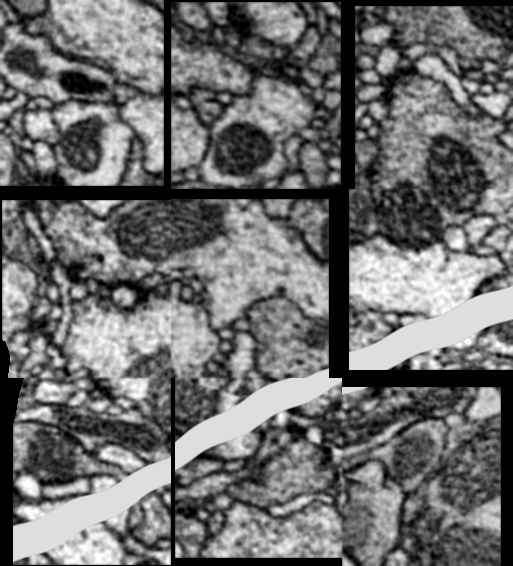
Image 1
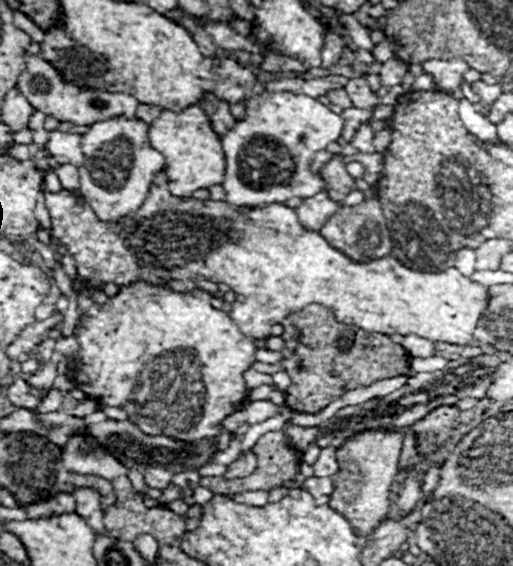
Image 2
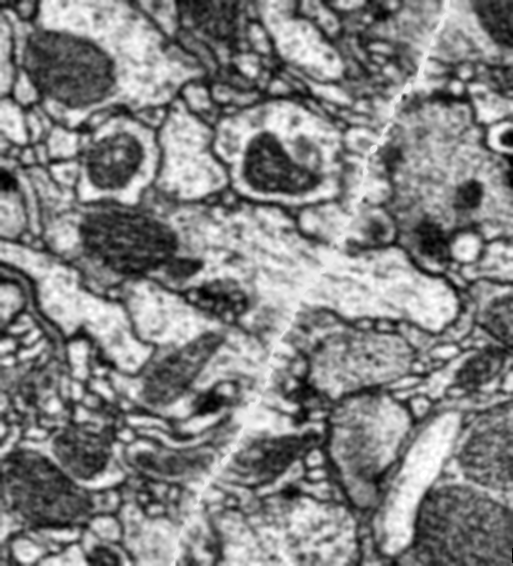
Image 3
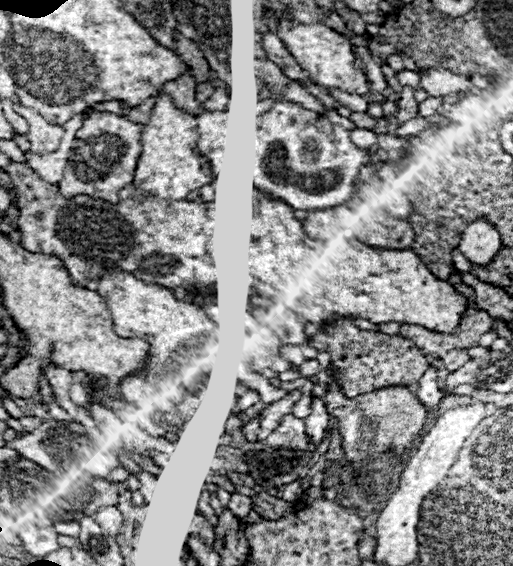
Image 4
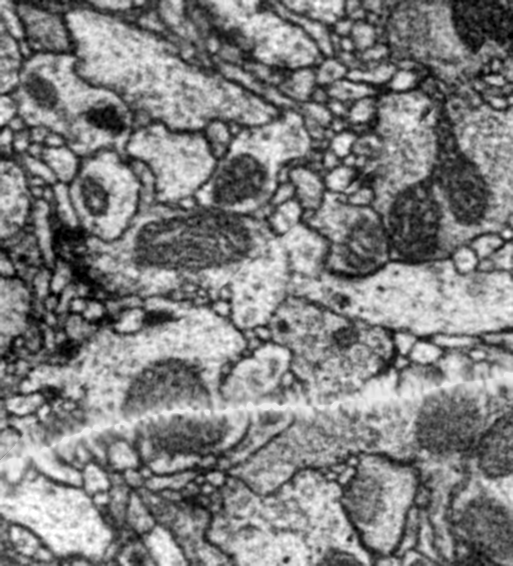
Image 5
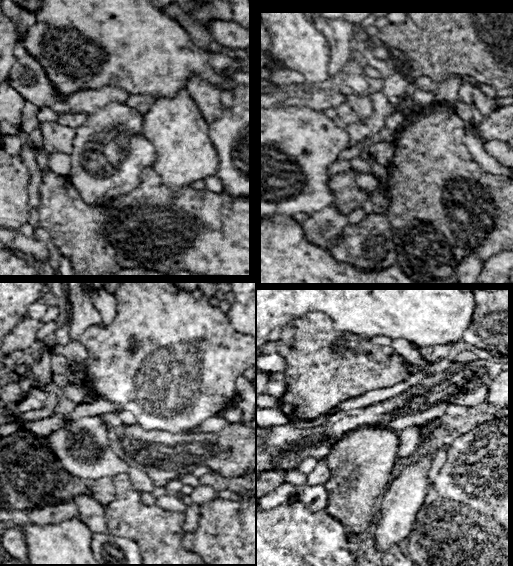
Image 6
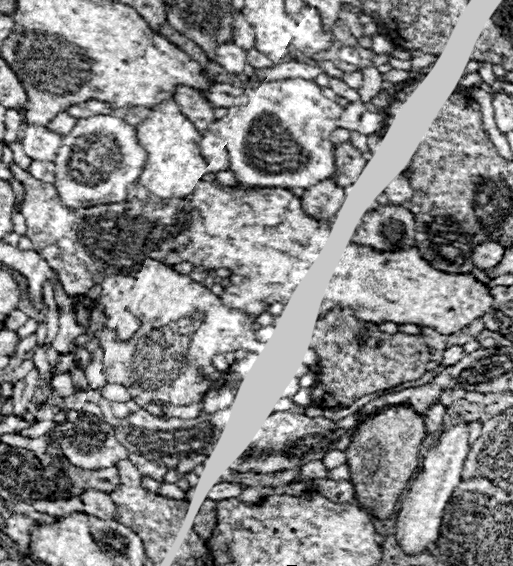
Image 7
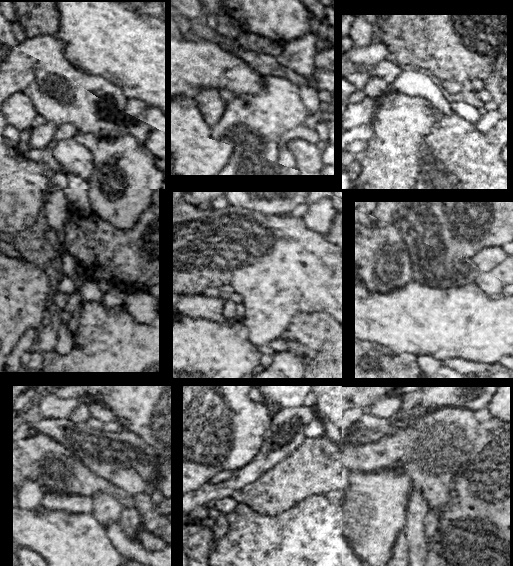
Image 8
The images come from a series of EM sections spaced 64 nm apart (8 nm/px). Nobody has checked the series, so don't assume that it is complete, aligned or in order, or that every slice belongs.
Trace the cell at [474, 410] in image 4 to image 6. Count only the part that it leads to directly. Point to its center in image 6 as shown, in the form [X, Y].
[399, 506]

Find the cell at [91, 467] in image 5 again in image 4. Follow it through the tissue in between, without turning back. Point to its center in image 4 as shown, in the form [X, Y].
[111, 521]

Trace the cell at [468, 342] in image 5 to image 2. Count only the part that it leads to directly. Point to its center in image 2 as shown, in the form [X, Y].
[417, 347]

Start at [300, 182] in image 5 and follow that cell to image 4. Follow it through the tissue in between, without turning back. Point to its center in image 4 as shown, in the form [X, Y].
[374, 188]

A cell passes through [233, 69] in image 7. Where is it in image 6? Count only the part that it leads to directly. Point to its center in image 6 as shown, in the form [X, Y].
[231, 35]

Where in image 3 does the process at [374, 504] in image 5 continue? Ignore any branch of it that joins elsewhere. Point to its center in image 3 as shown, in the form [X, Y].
[365, 430]

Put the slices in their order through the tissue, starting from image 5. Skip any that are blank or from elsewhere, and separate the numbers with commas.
5, 8, 1, 2, 6, 7, 3, 4

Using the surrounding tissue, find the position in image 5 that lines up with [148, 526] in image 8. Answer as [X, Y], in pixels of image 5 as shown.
[140, 503]

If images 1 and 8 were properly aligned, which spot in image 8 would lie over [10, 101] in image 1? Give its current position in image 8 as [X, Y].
[41, 131]

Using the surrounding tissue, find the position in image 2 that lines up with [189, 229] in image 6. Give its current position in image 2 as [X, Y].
[197, 238]

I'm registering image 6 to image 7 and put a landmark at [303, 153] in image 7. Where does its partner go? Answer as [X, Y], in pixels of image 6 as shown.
[307, 181]

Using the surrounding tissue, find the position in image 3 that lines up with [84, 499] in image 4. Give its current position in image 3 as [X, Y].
[85, 511]

